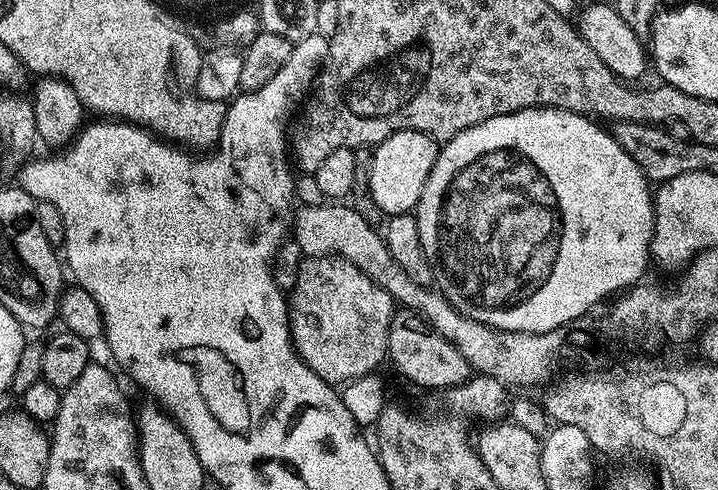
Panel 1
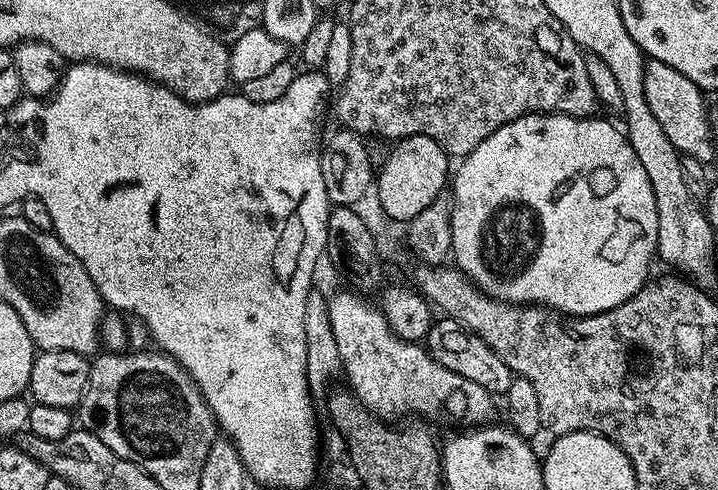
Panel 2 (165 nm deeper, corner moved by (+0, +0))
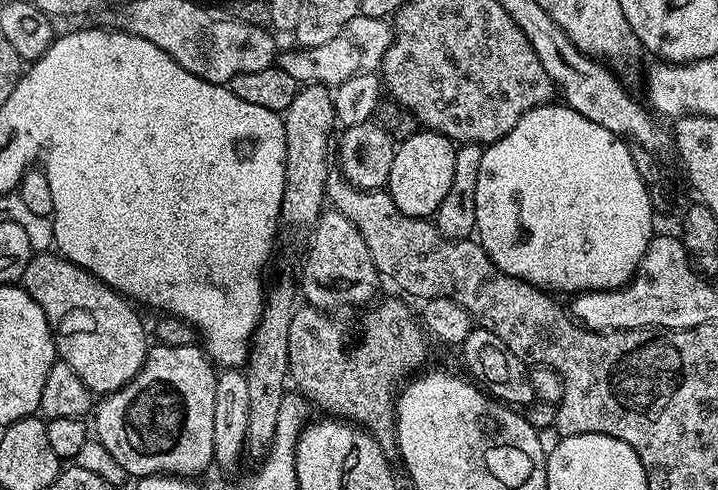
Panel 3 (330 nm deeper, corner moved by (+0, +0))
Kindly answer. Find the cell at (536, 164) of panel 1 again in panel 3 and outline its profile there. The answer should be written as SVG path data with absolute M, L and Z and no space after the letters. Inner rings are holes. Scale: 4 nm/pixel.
M549 102L532 108L522 118L518 118L518 122L503 138L484 148L482 162L478 166L478 191L474 193L474 206L476 207L475 235L478 237L478 243L484 247L486 254L494 262L494 266L498 266L498 270L514 278L525 280L527 284L534 284L537 288L551 290L553 293L605 292L611 288L622 287L636 275L636 268L642 262L654 235L652 195L648 193L648 186L642 174L638 174L634 166L632 148L621 137L590 122L590 118L582 118L582 114L578 114L563 102Z

